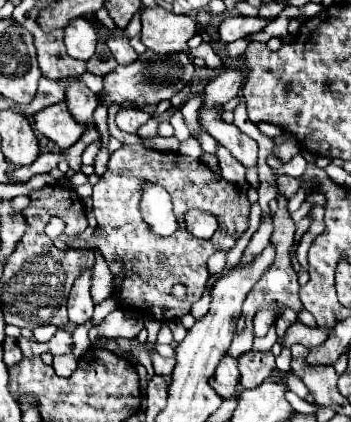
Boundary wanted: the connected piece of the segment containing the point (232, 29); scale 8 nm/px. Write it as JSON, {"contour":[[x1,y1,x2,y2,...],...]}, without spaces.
{"contour":[[232,16,226,18,224,22,220,22,220,26,216,28,216,40,220,44,228,44,234,42,238,38,248,38,254,32,260,32,268,22,260,20,260,18,246,18,246,16]]}

